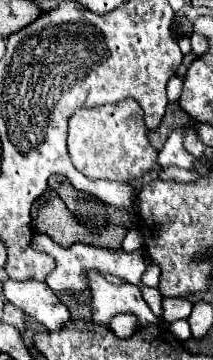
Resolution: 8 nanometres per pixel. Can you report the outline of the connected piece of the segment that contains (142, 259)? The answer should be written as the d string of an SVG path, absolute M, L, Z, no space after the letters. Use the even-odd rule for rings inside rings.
M35 234L35 248L43 248L43 252L51 252L51 256L55 256L55 272L51 272L51 276L47 276L47 286L59 296L59 294L69 294L71 298L77 298L85 288L87 288L87 274L91 270L97 270L101 274L111 274L117 276L125 282L133 282L139 284L141 274L145 272L145 268L149 266L149 258L145 256L143 250L137 250L133 254L127 254L123 250L107 250L107 248L95 248L89 244L73 244L69 248L63 248L59 244L55 244L47 234Z

